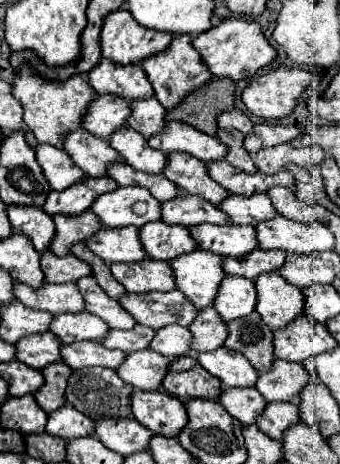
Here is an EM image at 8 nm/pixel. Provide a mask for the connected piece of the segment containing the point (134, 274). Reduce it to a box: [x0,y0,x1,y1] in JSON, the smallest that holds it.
[111,258,175,294]

